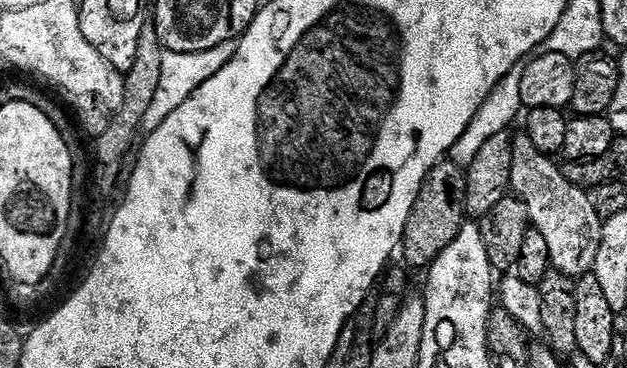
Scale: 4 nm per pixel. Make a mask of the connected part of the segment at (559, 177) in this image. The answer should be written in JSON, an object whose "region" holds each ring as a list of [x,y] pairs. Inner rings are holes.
{"region":[[[525,132],[513,137],[512,146],[511,191],[525,203],[531,225],[544,236],[551,267],[571,278],[589,275],[598,256],[603,225],[602,216],[589,197],[591,195],[568,182],[561,167],[536,149]]]}

